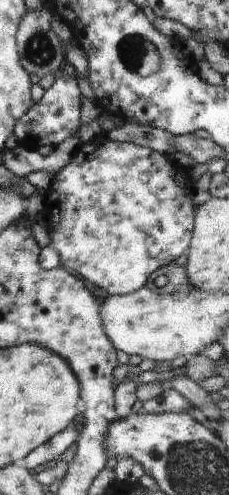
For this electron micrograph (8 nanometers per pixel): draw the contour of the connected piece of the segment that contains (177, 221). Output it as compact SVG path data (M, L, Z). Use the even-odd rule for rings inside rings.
M106 136L80 142L69 163L54 175L48 189L48 197L52 199L54 204L54 211L50 216L51 223L48 227L50 237L52 238L49 246L56 249L56 253L60 256L60 267L68 270L80 279L90 281L92 285L104 289L110 296L116 294L126 295L144 287L153 271L176 261L180 255L187 254L195 221L193 207L196 205L192 199L194 183L189 168L176 163L176 161L169 160L167 155L168 153L160 154L149 147L142 147L132 142L119 143L110 141Z

